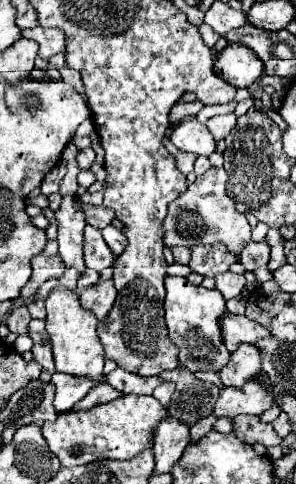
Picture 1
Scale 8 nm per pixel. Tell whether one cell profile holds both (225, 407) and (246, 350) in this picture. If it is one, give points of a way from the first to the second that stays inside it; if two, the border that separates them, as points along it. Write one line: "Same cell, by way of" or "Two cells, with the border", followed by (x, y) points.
Two cells, with the border (226, 387), (241, 388), (246, 382), (258, 379), (265, 385), (269, 395), (273, 396), (273, 405)

